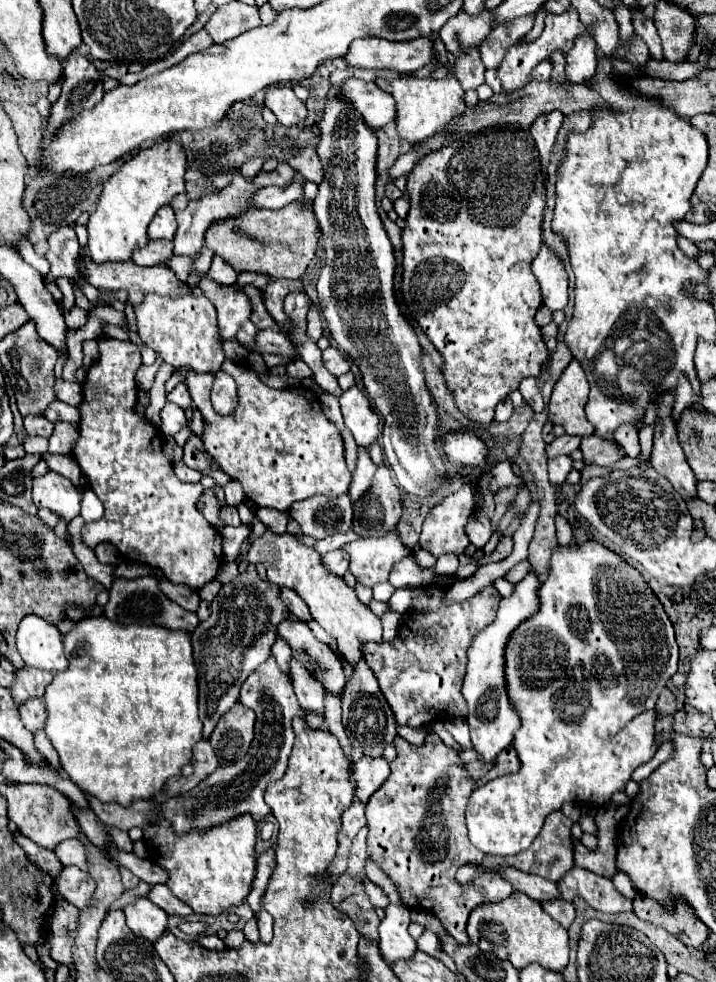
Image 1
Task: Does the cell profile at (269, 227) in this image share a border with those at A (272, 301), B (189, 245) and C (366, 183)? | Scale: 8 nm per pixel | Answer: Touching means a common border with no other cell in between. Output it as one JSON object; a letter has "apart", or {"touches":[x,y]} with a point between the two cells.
{"A":{"touches":[286,278]},"B":{"touches":[224,220]},"C":{"touches":[317,223]}}

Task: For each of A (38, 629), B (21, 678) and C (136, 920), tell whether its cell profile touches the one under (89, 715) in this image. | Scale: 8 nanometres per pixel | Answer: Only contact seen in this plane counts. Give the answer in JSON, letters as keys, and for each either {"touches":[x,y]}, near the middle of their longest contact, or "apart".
{"A":{"touches":[65,656]},"B":{"touches":[47,685]},"C":"apart"}

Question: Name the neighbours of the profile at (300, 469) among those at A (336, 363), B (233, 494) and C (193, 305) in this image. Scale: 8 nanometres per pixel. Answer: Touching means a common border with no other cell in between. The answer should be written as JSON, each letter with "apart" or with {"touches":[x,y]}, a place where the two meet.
{"A":"apart","B":{"touches":[241,485]},"C":{"touches":[204,372]}}

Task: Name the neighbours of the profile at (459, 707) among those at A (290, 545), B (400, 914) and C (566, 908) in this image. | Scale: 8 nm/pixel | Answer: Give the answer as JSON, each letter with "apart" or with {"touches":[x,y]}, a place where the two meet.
{"A":{"touches":[368,641]},"B":"apart","C":"apart"}

